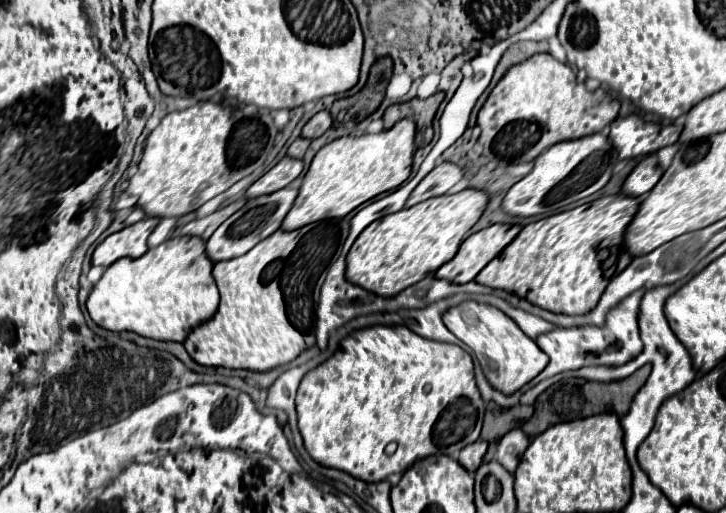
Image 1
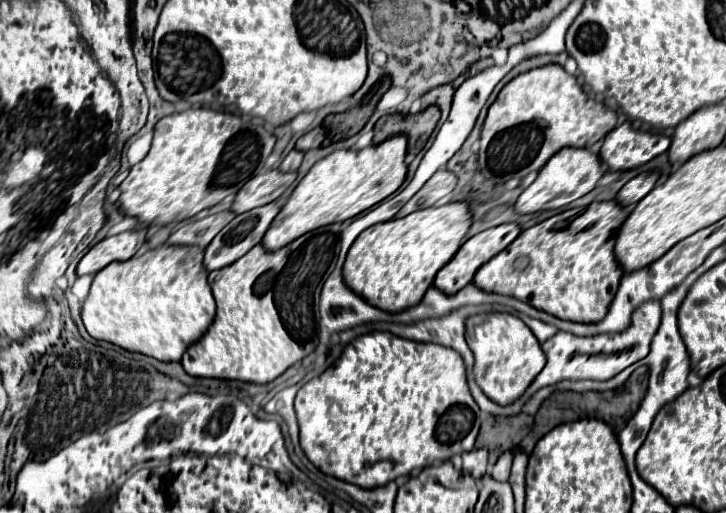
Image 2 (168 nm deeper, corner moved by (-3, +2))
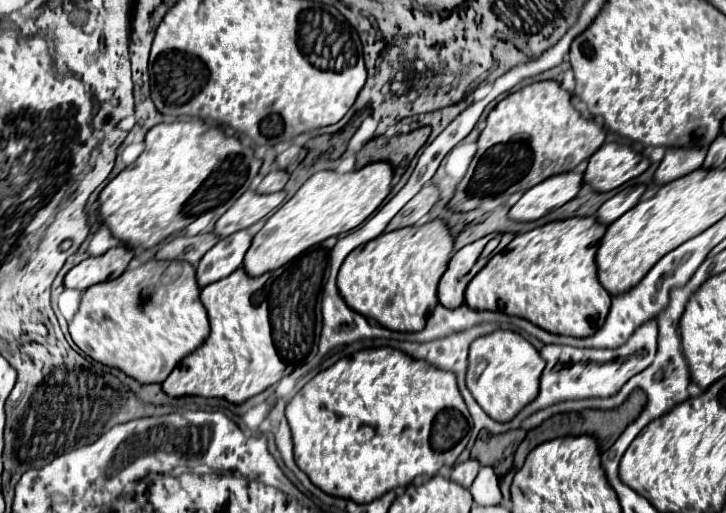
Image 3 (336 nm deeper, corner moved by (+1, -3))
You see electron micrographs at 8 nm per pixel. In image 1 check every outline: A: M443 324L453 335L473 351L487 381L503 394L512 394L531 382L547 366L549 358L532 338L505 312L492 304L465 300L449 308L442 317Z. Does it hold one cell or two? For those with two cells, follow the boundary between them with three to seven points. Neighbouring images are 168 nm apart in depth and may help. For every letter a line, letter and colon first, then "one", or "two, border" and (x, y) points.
A: one

